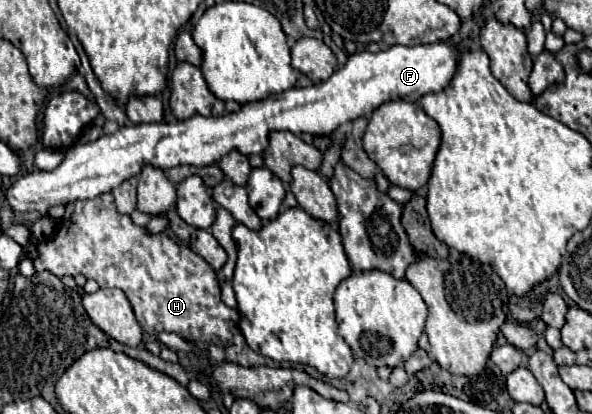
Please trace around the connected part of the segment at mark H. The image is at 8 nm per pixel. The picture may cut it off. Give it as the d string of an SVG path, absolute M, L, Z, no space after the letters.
M112 192L100 194L92 200L78 200L74 214L66 222L66 230L62 224L58 228L58 232L54 234L54 238L36 244L36 252L38 252L38 256L32 260L36 272L48 270L58 278L82 274L84 278L96 280L100 284L100 288L104 288L104 286L120 288L126 294L126 298L130 300L138 324L148 334L174 332L174 334L182 336L184 340L192 342L194 346L198 346L198 342L200 342L204 346L216 344L220 348L226 348L232 342L234 334L230 328L238 326L240 312L236 308L228 308L222 302L220 278L218 278L216 270L202 256L192 252L188 246L174 242L164 232L150 234L146 228L136 226L130 216L118 214L116 206L114 206Z

